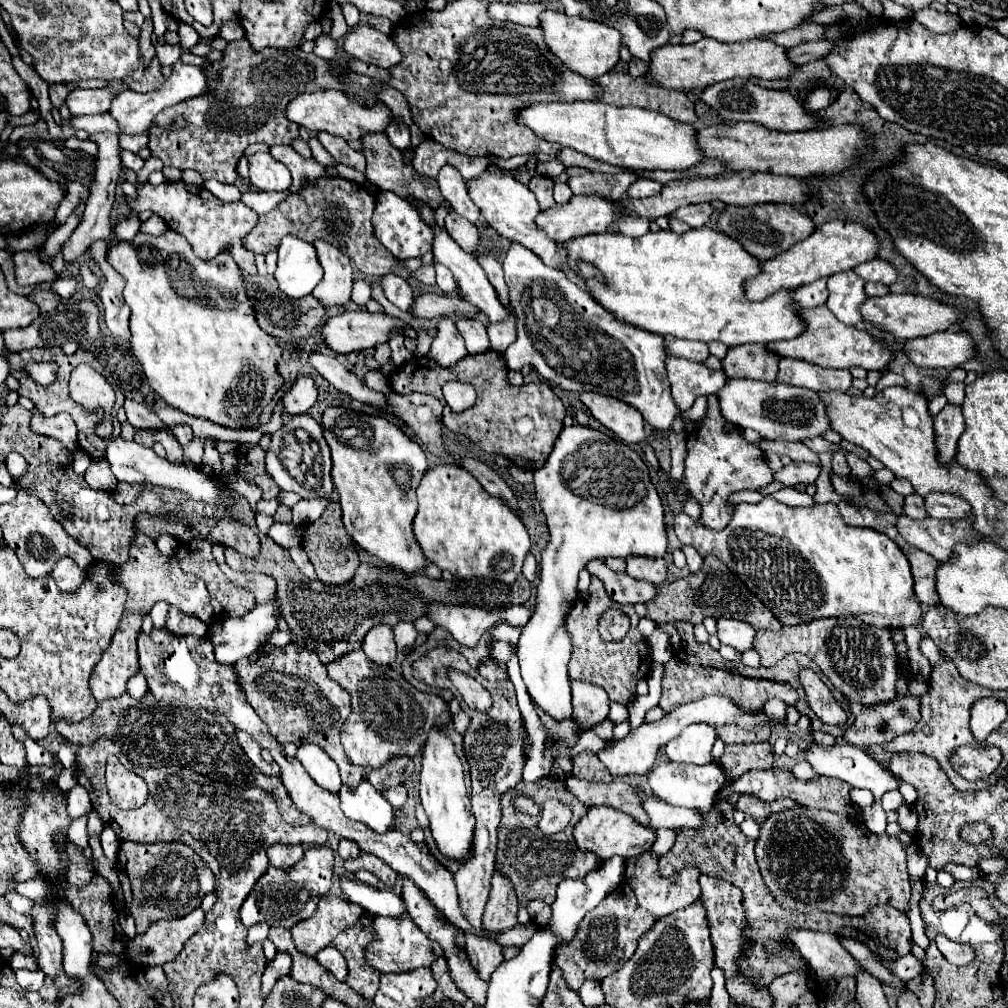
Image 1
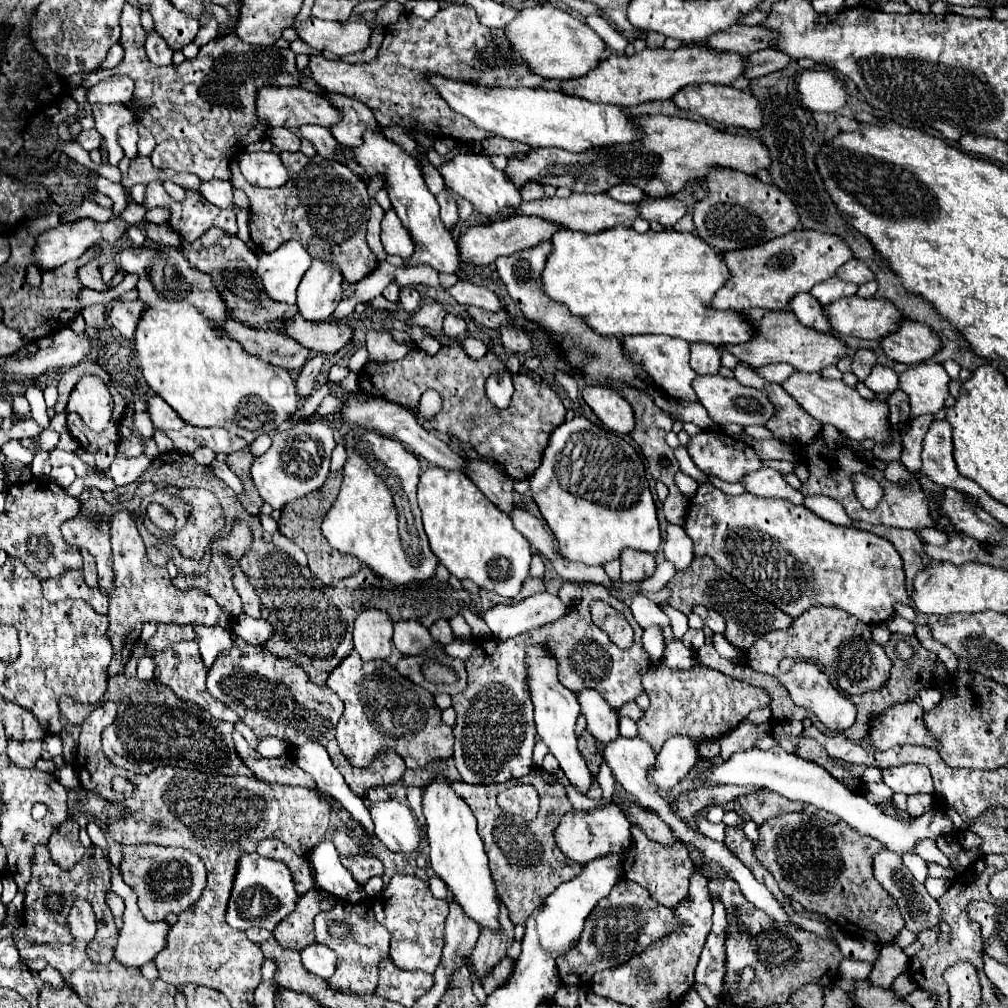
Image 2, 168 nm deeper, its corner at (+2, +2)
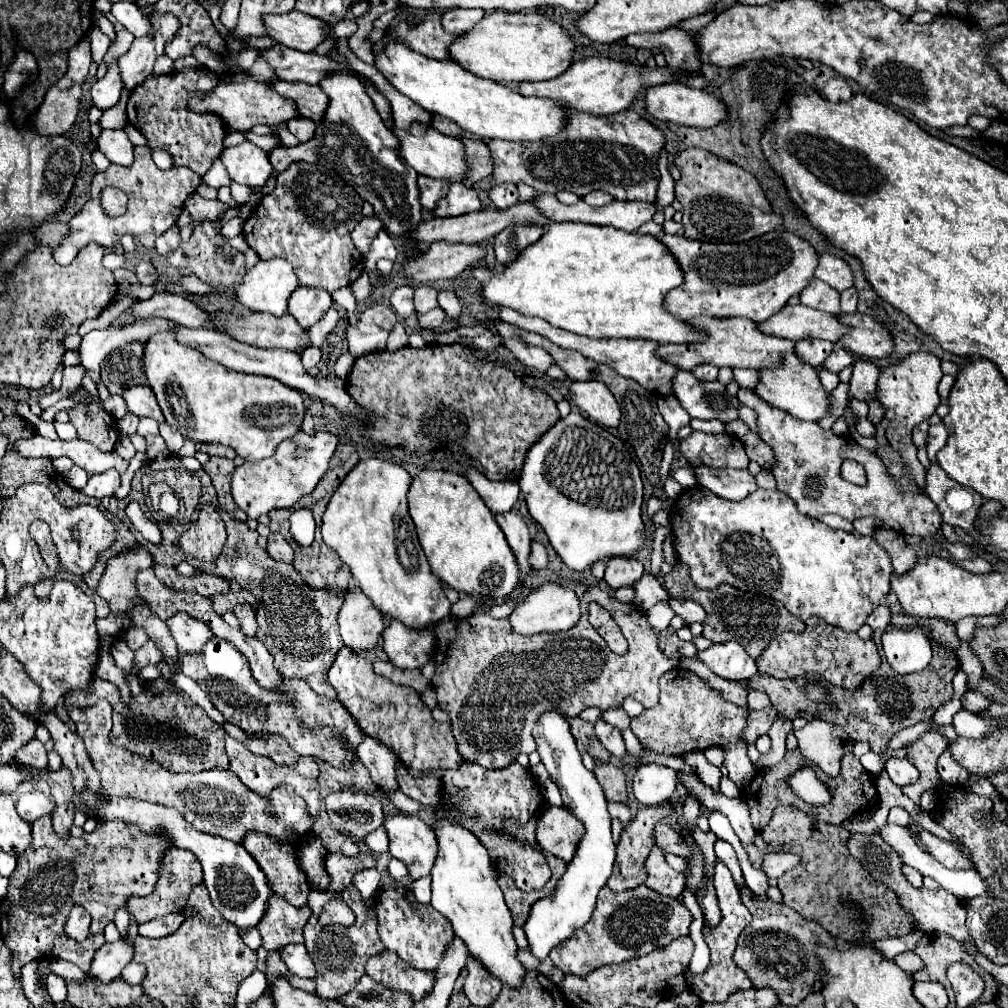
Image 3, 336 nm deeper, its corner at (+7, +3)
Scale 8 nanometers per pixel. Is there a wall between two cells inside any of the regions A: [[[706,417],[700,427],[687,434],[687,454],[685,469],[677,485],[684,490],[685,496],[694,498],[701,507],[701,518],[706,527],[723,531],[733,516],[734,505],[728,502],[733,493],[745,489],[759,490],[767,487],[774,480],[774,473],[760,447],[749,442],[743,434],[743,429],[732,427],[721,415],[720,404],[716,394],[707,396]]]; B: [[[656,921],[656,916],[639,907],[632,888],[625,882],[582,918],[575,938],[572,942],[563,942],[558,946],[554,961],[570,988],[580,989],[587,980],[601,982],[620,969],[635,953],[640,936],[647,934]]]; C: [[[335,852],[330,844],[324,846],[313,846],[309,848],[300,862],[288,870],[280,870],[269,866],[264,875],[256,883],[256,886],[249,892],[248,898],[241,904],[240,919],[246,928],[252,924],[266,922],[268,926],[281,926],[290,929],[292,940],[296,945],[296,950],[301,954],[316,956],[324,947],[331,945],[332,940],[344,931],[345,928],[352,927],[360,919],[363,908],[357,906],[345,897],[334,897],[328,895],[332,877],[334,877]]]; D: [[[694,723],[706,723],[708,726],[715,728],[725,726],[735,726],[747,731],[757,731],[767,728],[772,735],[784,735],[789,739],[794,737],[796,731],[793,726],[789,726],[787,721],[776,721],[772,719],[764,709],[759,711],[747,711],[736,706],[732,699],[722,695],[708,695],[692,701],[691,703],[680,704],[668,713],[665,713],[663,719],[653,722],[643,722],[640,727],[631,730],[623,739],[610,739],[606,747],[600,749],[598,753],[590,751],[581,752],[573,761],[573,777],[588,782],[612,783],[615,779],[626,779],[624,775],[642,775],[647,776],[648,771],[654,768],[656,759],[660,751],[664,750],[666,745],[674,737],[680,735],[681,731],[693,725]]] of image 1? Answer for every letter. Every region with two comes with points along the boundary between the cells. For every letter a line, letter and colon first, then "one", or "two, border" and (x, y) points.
A: one
B: one
C: two, border (327, 895), (324, 895), (319, 900), (310, 916), (304, 918), (290, 929)
D: two, border (596, 753), (595, 755), (615, 778)

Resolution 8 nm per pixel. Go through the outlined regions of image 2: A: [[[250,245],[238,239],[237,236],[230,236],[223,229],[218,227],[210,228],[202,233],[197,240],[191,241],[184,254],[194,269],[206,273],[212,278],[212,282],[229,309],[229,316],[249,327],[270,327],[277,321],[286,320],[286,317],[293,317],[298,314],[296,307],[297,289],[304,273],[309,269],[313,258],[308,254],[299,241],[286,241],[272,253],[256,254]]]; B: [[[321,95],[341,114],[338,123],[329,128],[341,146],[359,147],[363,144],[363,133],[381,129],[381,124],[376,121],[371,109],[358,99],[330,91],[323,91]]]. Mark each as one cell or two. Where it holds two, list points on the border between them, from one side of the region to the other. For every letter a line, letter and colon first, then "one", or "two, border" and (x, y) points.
A: two, border (257, 254), (255, 272), (261, 281), (263, 291), (277, 302), (294, 304)
B: one

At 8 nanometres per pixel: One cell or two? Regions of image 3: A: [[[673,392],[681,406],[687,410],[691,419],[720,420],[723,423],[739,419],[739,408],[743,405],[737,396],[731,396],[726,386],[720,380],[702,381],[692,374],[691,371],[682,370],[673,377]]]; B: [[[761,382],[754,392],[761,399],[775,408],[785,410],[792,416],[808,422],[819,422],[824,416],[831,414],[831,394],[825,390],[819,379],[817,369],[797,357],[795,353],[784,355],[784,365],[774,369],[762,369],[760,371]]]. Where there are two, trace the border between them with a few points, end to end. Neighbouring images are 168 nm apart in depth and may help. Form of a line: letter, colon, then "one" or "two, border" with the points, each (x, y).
A: one
B: one

